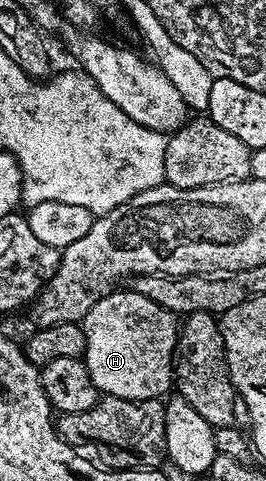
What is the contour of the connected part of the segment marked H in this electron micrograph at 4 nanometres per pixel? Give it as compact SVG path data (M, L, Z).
M115 291L100 298L96 307L92 307L92 311L88 311L88 315L80 322L86 336L84 360L92 375L92 383L96 383L99 394L108 397L123 397L133 401L153 401L165 398L174 385L179 318L172 311L152 303L152 299L144 295L133 291L122 292Z

